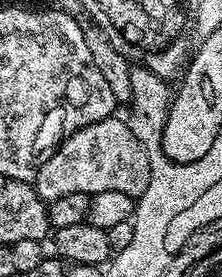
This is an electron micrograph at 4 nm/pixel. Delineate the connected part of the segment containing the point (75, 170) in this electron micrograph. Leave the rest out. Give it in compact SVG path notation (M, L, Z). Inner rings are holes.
M111 115L66 135L35 173L35 189L42 200L58 200L72 192L96 194L103 190L119 190L136 198L147 190L147 182L151 182L151 162L147 150L128 123L117 119L116 115Z

